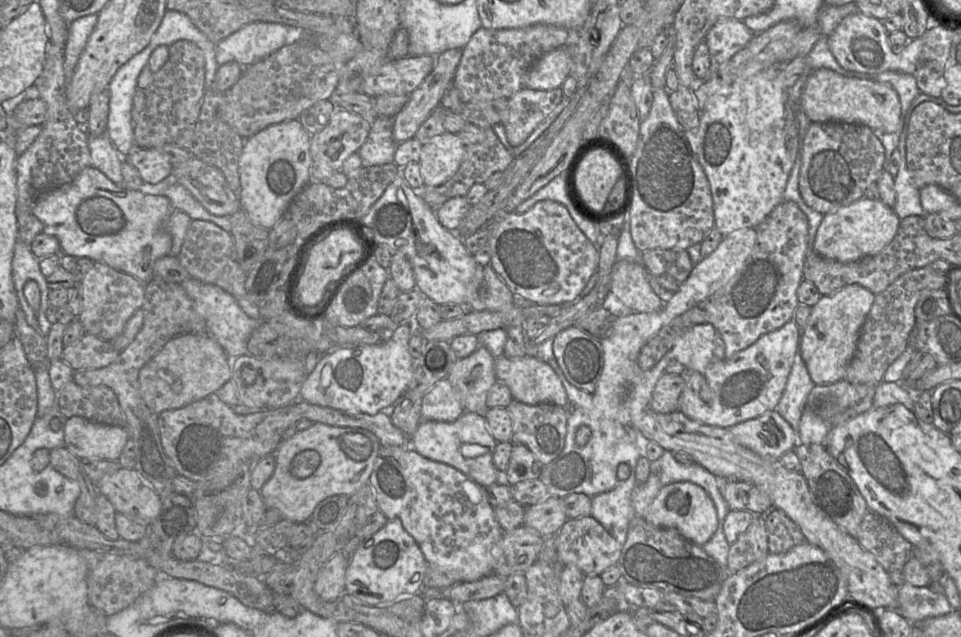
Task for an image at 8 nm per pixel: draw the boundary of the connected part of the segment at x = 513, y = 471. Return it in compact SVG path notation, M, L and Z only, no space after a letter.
M514 444L507 470L504 473L506 485L539 479L543 465L534 457L532 452L522 444Z

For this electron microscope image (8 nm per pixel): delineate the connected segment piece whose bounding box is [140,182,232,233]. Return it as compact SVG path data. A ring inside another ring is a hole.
M143 183L141 191L147 194L166 196L173 209L185 212L192 220L209 221L231 233L231 218L227 216L215 216L209 213L202 204L180 183L165 185Z

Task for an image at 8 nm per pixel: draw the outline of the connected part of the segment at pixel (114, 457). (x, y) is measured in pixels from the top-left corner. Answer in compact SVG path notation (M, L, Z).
M79 416L67 418L64 424L65 448L79 459L117 461L128 439L126 428L97 424Z

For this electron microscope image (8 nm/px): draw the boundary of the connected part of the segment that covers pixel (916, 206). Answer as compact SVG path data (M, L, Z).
M898 146L892 152L890 162L891 164L900 162L900 169L894 178L896 203L893 211L900 220L908 216L923 217L927 213L920 203L920 190L913 185L911 176L906 168L906 158L901 158Z

